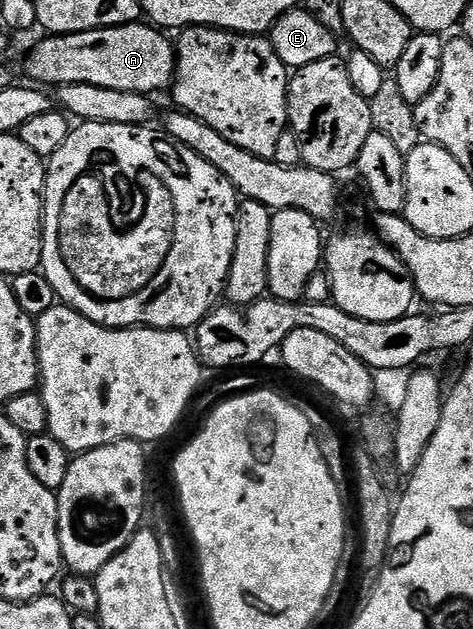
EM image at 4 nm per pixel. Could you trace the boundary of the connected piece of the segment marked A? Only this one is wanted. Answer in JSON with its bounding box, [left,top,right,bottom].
[25,22,177,94]

